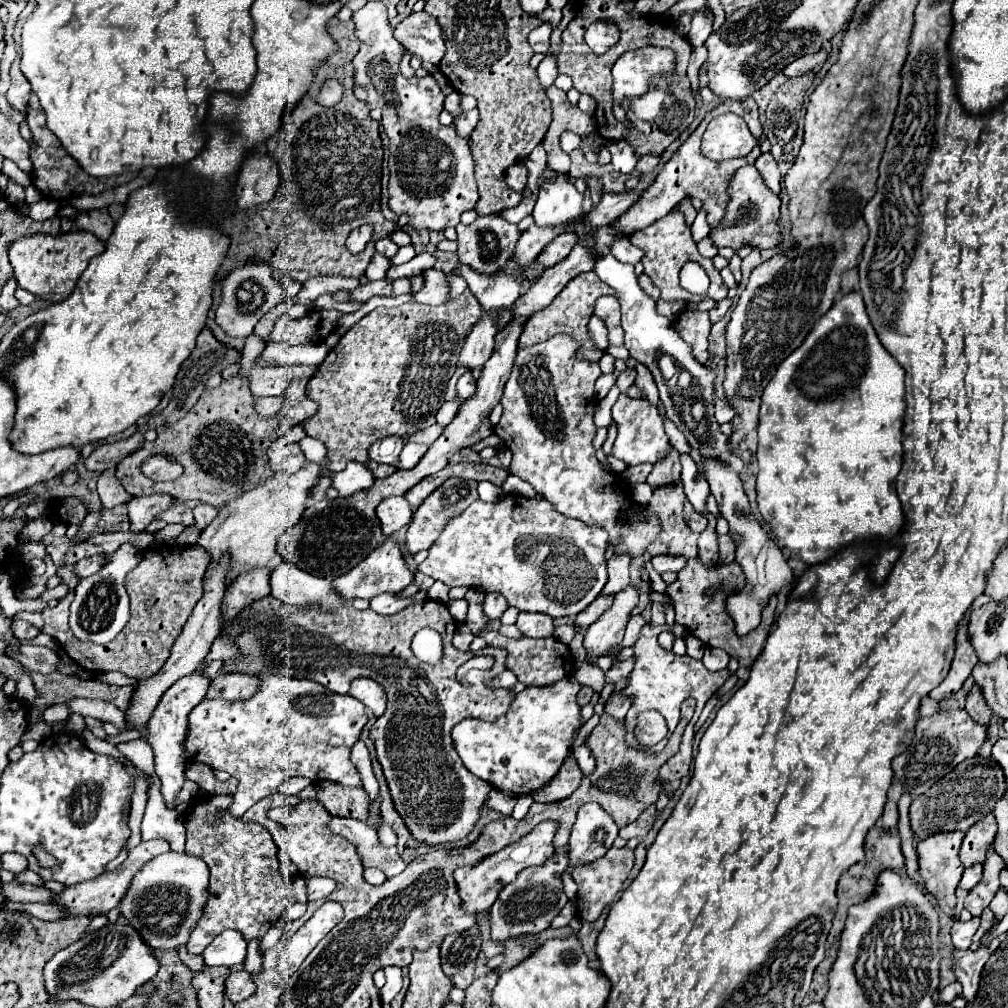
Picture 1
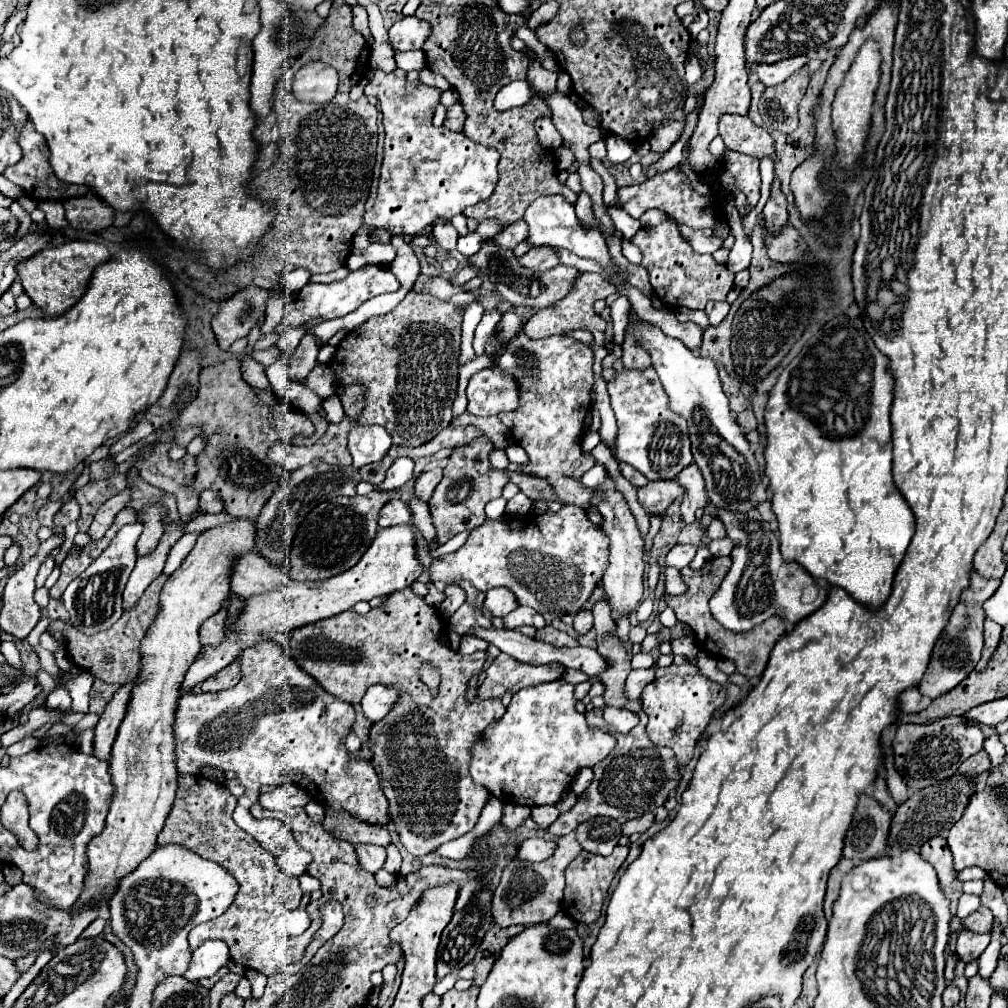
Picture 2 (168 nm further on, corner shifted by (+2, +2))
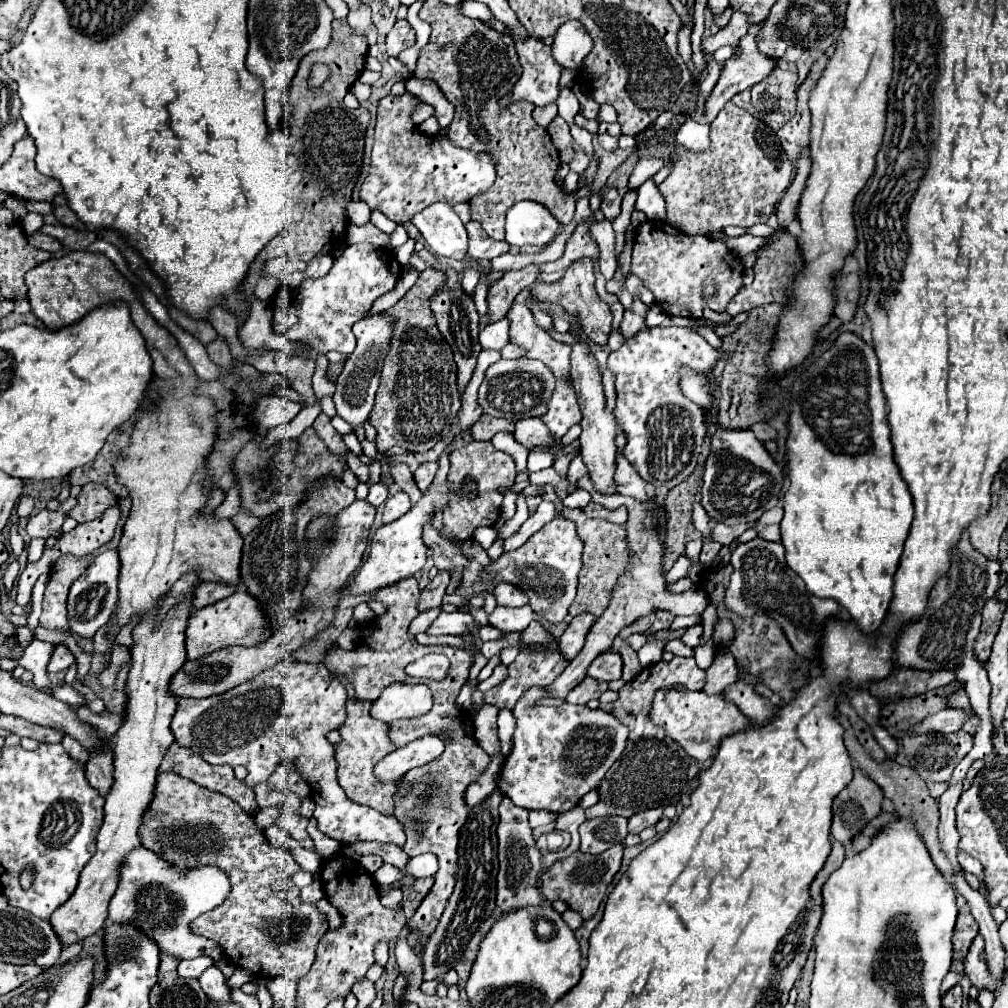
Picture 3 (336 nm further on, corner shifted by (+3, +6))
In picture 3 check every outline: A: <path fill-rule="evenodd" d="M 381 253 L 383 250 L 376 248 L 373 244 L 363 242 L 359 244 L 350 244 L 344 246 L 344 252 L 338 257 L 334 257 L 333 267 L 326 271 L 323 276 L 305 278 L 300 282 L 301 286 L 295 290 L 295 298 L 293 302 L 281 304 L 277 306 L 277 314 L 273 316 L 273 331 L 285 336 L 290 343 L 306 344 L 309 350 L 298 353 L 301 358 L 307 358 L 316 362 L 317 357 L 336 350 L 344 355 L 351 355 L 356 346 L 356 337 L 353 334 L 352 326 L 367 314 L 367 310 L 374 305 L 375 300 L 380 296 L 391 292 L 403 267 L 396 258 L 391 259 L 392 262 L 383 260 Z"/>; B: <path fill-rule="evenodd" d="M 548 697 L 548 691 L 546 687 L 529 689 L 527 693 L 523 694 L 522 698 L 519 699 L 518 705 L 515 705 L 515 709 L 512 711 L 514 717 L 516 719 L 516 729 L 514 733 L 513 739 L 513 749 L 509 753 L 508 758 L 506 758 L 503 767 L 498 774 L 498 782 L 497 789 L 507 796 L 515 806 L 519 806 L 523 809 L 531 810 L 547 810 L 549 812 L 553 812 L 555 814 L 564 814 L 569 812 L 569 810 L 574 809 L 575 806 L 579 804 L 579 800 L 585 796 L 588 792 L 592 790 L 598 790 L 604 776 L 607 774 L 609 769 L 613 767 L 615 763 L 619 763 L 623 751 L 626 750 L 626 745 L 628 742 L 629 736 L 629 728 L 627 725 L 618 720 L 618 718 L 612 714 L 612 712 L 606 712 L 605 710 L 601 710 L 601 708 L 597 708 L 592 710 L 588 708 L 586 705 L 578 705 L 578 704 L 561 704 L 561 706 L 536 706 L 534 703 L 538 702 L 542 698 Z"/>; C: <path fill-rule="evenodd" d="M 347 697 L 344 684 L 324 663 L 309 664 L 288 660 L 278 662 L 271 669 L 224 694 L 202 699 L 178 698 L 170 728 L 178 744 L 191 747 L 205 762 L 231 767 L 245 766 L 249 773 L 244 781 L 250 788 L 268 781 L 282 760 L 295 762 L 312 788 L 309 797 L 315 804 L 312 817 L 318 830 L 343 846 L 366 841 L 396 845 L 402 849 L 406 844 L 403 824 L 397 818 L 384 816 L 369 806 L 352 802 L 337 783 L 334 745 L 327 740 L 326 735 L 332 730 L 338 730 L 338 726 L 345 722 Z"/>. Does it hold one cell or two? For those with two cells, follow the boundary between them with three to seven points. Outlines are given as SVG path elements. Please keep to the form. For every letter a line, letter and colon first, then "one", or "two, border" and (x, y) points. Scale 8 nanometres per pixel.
A: one
B: one
C: one

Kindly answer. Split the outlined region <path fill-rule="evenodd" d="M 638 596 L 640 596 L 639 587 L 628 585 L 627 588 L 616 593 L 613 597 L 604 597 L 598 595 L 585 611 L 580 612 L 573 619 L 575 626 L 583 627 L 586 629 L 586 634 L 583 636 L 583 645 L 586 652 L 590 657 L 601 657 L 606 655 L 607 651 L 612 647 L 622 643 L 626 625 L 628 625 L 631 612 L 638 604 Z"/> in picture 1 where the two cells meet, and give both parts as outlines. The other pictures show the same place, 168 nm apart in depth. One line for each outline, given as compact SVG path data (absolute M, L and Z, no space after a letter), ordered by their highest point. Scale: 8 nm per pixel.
M628 585L627 588L622 589L613 596L613 604L610 605L610 608L607 608L606 612L601 614L598 620L586 629L586 634L583 636L583 645L590 657L596 658L606 655L607 651L611 650L612 647L622 643L626 625L628 625L631 617L630 614L639 602L638 596L640 596L639 587Z
M598 595L597 599L594 599L593 603L590 603L589 607L585 608L585 611L575 616L573 623L575 623L575 626L587 629L598 620L601 614L606 612L607 608L610 608L611 604L613 604L613 597Z

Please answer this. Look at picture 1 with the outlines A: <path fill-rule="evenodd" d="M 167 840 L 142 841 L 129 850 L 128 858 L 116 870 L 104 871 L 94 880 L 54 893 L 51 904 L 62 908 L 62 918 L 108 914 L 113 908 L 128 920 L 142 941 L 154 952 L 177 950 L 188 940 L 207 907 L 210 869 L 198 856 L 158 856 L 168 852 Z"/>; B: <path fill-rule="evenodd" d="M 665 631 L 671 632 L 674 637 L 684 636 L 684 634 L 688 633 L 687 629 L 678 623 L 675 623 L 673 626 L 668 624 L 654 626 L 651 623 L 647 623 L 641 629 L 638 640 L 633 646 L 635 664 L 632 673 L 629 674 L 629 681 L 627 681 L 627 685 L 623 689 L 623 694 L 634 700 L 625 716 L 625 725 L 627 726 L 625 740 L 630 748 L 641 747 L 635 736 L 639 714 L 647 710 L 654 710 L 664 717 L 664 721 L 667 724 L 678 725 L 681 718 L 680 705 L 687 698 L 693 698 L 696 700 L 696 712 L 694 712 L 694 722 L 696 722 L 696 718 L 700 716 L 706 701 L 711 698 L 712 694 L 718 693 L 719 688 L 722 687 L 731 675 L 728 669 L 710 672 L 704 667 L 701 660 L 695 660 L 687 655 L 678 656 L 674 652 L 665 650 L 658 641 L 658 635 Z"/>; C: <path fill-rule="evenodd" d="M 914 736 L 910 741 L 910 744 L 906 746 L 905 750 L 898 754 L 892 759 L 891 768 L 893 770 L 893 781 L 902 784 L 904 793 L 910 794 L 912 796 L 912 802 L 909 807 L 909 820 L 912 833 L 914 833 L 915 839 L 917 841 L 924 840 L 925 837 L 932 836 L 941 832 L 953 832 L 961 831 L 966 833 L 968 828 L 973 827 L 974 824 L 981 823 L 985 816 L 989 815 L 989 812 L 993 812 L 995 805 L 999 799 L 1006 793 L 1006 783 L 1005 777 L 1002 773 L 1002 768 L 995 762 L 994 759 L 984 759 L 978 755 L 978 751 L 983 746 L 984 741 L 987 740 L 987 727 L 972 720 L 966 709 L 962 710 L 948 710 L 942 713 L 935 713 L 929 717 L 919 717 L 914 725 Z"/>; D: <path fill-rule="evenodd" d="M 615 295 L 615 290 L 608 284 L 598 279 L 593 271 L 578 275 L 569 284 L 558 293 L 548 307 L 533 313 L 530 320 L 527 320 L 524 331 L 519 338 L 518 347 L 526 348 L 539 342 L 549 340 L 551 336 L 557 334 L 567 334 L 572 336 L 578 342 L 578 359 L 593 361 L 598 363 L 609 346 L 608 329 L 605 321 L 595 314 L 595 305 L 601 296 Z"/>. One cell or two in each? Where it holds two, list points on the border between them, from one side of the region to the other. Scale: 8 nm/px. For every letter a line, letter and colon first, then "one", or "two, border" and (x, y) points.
A: two, border (157, 856), (150, 859), (133, 876), (117, 907)
B: one
C: two, border (977, 755), (963, 759), (936, 783), (920, 795), (912, 798)
D: two, border (594, 312), (587, 324), (590, 332), (589, 335), (595, 345), (604, 351)

